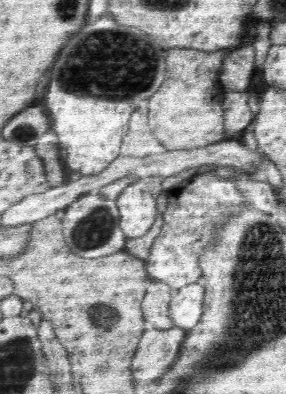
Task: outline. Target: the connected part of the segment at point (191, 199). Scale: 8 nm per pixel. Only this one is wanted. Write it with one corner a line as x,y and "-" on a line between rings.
199,173
179,183
167,194
168,205
161,216
162,230
151,246
146,258
146,272
152,281
169,284
171,288
183,288
201,278
199,256
213,240
213,230
219,227
225,218
239,214
247,200
237,190
237,182
231,177
219,177
217,173

